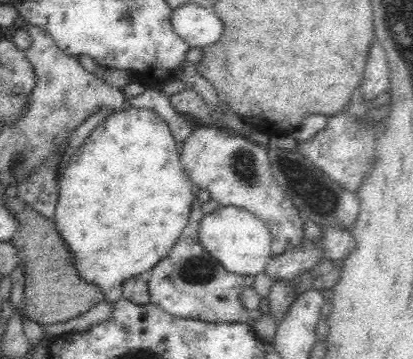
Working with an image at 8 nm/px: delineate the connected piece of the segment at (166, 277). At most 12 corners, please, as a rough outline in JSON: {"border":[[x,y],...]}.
{"border":[[189,224],[150,270],[150,303],[177,318],[250,323],[245,277]]}

